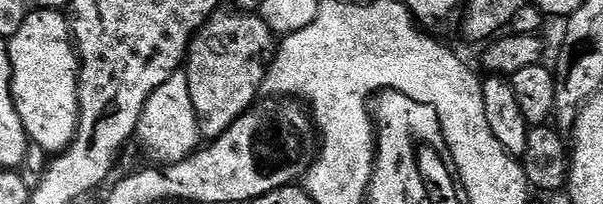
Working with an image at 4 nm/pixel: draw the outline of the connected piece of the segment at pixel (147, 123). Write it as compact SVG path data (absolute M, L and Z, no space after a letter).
M178 69L170 79L163 81L163 85L159 85L159 89L150 93L137 126L135 139L136 142L141 142L142 149L157 165L178 163L183 161L186 155L192 155L198 150L197 114L189 103L189 86L185 80L184 70Z

